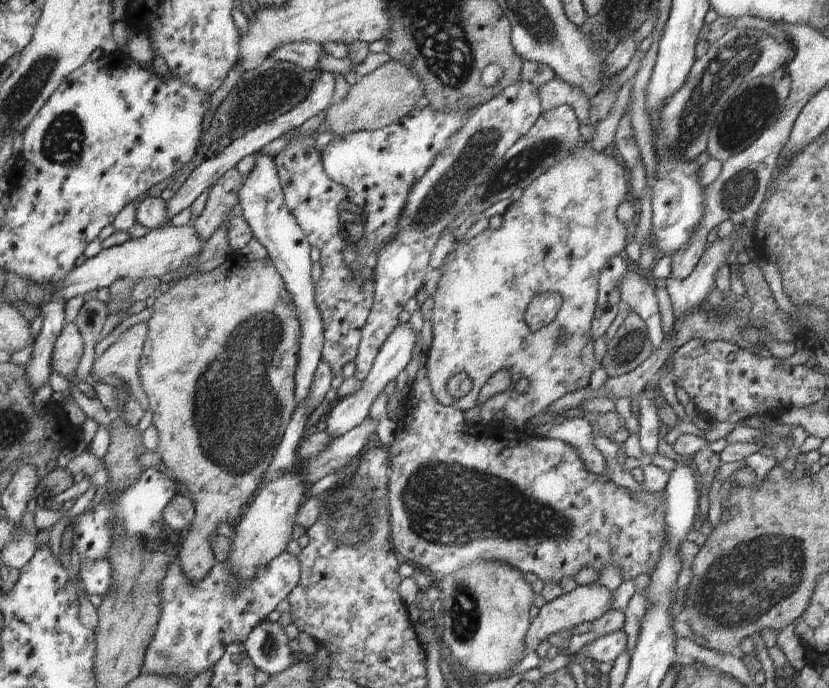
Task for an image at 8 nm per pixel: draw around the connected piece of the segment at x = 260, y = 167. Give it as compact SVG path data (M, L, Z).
M256 153L256 164L244 179L242 188L238 191L239 213L251 228L252 234L268 251L270 260L278 269L292 302L294 303L298 322L301 328L301 339L298 352L297 371L295 372L295 395L299 403L307 399L310 385L314 380L315 370L321 363L321 350L324 344L324 323L315 299L315 283L310 277L311 244L306 233L300 228L285 203L284 191L277 173L277 164L273 156Z

